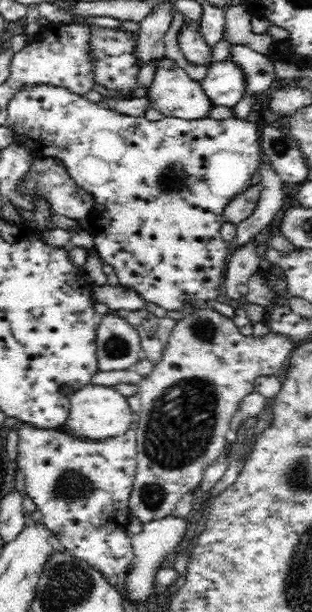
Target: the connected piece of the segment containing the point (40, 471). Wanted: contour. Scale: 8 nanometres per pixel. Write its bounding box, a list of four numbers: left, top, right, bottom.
[16,424,137,577]

